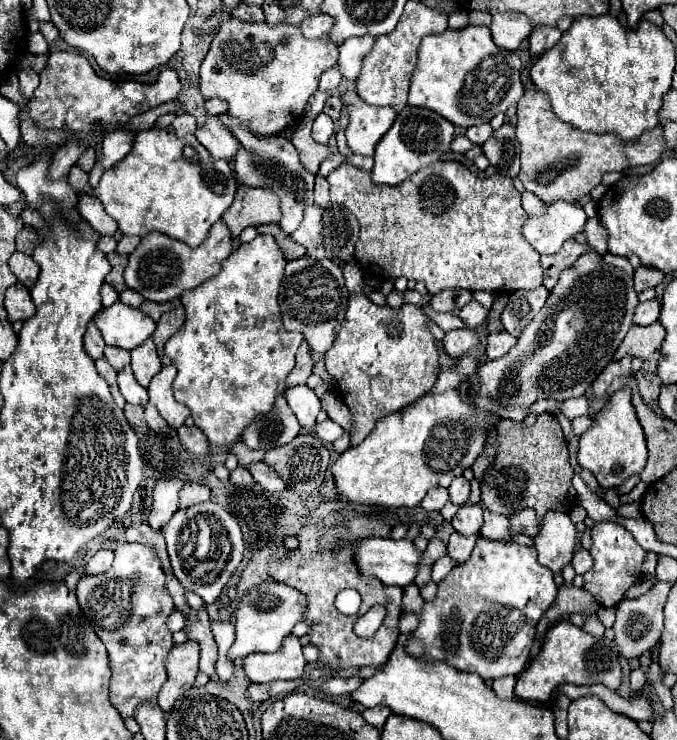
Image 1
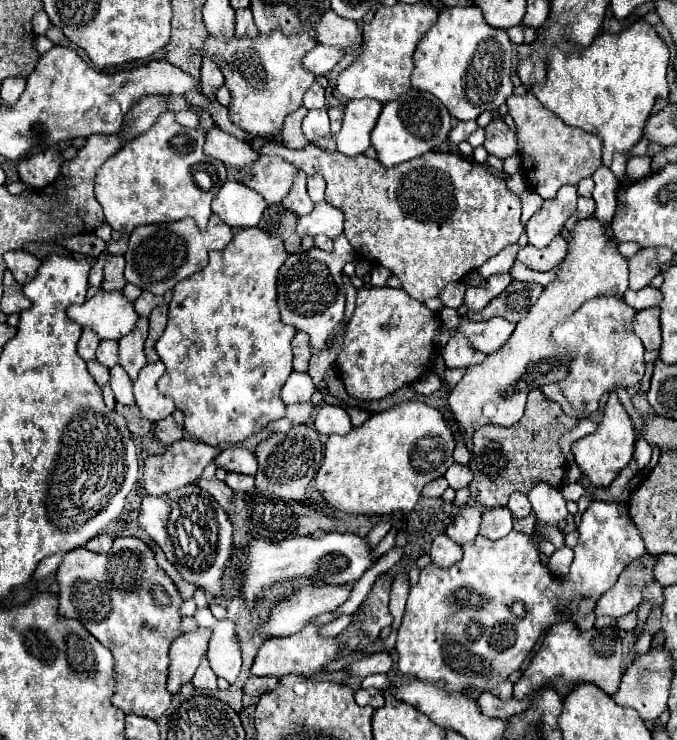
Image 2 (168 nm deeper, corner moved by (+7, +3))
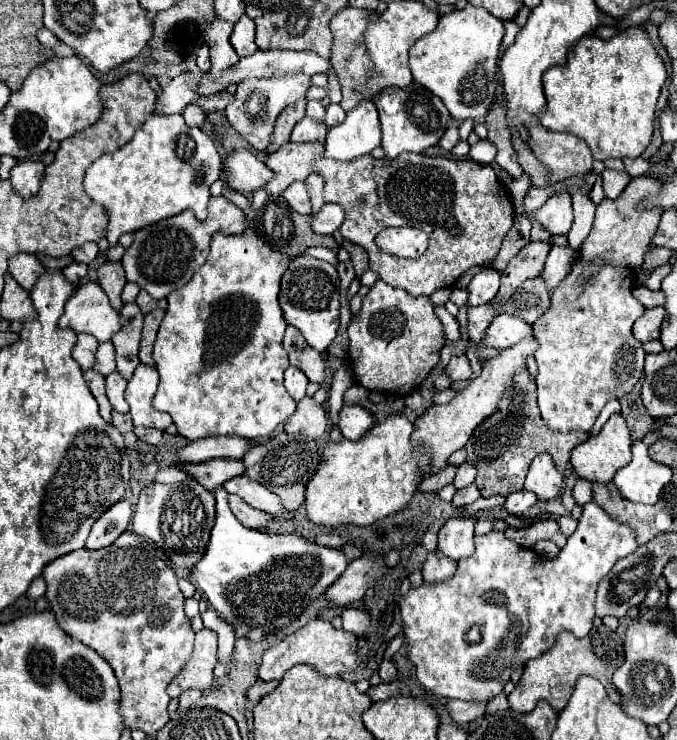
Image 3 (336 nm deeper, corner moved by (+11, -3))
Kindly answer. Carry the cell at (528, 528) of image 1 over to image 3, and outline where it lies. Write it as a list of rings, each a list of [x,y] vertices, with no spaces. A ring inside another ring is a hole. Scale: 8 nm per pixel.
[[[518,491],[518,493],[512,493],[506,497],[506,503],[504,507],[512,513],[512,515],[522,515],[526,513],[538,499],[530,493],[530,491]]]

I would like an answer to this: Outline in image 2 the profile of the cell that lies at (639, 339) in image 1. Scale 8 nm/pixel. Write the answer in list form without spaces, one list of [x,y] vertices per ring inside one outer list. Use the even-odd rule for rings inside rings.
[[[648,309],[648,311],[638,311],[636,321],[632,323],[632,331],[640,337],[644,347],[648,351],[660,347],[660,309]]]

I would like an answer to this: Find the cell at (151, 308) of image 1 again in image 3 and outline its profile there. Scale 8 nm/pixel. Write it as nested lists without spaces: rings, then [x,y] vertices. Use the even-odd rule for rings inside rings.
[[[144,289],[140,291],[140,295],[136,297],[136,305],[140,307],[140,311],[144,313],[144,315],[148,315],[150,311],[154,311],[156,307],[158,307],[158,301],[156,299],[152,299]]]

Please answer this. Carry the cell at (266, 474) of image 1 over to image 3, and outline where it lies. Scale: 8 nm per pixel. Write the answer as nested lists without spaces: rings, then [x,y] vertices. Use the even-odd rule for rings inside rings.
[[[210,459],[208,463],[196,467],[182,467],[182,469],[188,471],[196,481],[202,483],[202,487],[208,487],[210,491],[214,491],[228,479],[246,473],[244,471],[246,467],[240,459]]]

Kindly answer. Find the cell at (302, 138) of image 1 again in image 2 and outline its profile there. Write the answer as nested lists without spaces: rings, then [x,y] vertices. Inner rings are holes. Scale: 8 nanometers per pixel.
[[[300,107],[300,109],[296,109],[294,113],[290,113],[290,115],[284,119],[282,145],[290,147],[290,149],[302,149],[302,147],[306,147],[308,141],[306,141],[302,129],[300,129],[300,123],[302,123],[302,119],[304,119],[306,113],[308,113],[308,111],[306,111],[304,107]]]

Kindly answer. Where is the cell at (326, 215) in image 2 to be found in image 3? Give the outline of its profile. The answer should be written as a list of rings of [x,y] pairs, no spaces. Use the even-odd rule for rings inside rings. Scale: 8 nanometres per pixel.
[[[330,203],[330,205],[324,205],[324,207],[314,215],[310,227],[312,227],[316,233],[320,233],[320,235],[330,235],[330,233],[334,233],[334,231],[340,229],[342,219],[344,219],[344,209],[342,209],[340,205]]]

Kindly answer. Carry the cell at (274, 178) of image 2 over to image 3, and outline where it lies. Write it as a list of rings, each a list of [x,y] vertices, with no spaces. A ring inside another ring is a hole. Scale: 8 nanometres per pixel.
[[[286,143],[286,147],[280,147],[276,153],[268,155],[266,165],[272,169],[274,177],[262,189],[272,197],[280,197],[292,183],[306,181],[312,173],[312,159],[322,151],[324,147],[318,143]]]

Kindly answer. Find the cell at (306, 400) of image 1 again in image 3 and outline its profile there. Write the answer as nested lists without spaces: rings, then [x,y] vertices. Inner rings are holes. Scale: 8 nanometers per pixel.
[[[288,367],[286,373],[284,373],[284,385],[286,385],[286,391],[288,395],[298,403],[306,397],[306,387],[308,387],[308,377],[300,371],[300,369],[294,369],[294,367]]]

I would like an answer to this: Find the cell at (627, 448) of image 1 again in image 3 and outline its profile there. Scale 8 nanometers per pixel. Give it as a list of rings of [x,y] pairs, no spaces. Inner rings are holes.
[[[612,415],[608,423],[602,427],[602,431],[596,437],[590,437],[586,443],[580,443],[578,447],[572,449],[572,467],[578,473],[580,479],[586,481],[598,481],[598,483],[608,483],[612,481],[614,473],[628,465],[630,459],[630,433],[626,427],[626,421],[622,415]]]

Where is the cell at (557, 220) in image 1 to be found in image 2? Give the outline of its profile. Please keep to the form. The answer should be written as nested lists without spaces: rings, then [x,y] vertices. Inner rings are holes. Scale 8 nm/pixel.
[[[564,185],[560,187],[560,193],[556,193],[554,199],[546,199],[542,207],[526,223],[528,243],[534,247],[544,247],[556,235],[560,235],[566,219],[576,209],[576,197],[578,197],[576,187]]]

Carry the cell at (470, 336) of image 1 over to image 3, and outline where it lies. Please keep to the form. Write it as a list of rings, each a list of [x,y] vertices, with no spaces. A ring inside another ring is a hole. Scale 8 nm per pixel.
[[[464,353],[462,355],[452,355],[444,371],[452,381],[466,381],[466,379],[472,377],[472,365],[470,365],[470,361]]]

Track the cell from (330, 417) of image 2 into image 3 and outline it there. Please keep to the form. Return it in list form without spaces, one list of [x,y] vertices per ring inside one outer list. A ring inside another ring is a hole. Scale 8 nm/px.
[[[344,405],[338,413],[338,423],[336,427],[340,429],[340,433],[350,439],[356,441],[360,439],[372,425],[376,423],[376,419],[370,415],[368,409],[360,407],[360,405]]]

